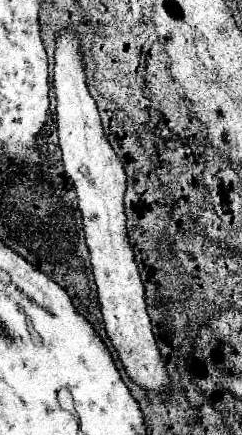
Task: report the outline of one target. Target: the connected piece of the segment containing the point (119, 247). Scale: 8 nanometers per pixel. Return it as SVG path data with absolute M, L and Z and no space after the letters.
M60 31L56 39L56 65L54 65L54 91L56 91L56 117L64 171L72 179L80 211L84 219L86 243L90 249L90 261L94 269L94 279L98 285L98 299L104 315L106 333L116 347L126 373L144 389L166 391L168 375L152 335L150 317L146 313L144 285L140 281L138 267L134 263L134 253L126 237L124 227L124 191L126 173L112 151L108 139L102 133L100 117L94 99L88 93L84 81L82 55L78 51L78 37L70 31Z

